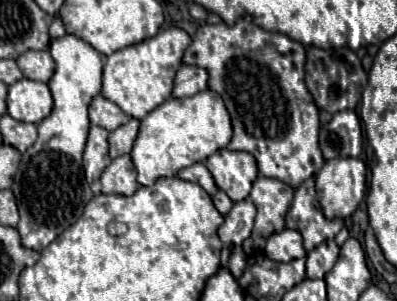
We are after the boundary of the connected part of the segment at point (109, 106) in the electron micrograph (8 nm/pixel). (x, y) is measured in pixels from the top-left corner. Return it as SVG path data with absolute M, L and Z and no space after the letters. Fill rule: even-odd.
M95 96L89 106L89 120L93 126L101 126L109 132L119 128L119 124L127 124L129 116L113 102L103 96Z

